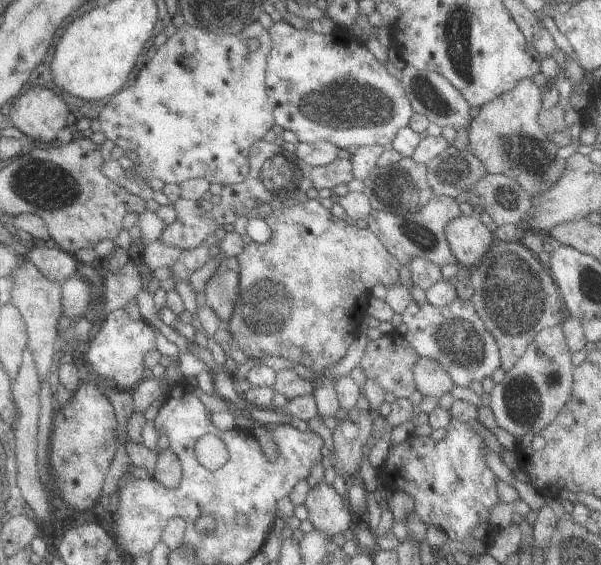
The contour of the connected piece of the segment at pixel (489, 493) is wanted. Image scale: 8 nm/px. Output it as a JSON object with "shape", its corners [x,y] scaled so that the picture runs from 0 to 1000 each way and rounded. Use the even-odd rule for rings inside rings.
{"shape":[[[749,743],[742,752],[740,772],[732,781],[722,781],[715,772],[679,773],[679,823],[666,834],[666,858],[662,865],[686,880],[687,906],[696,919],[712,933],[732,933],[742,943],[745,954],[755,958],[784,958],[782,943],[795,926],[810,922],[814,901],[824,896],[830,887],[825,878],[824,855],[827,853],[822,839],[809,827],[805,819],[805,781],[785,759],[780,749]]]}

